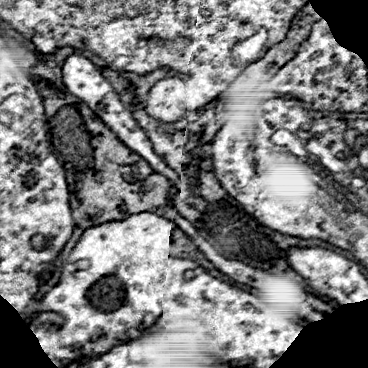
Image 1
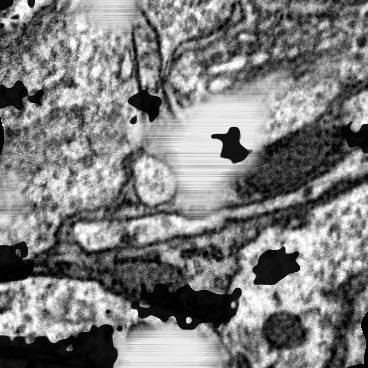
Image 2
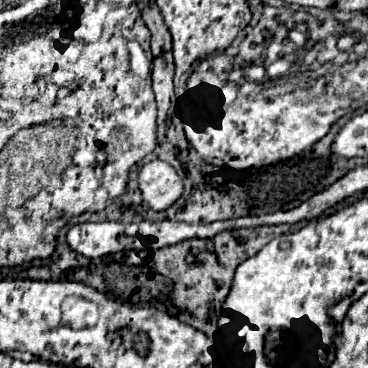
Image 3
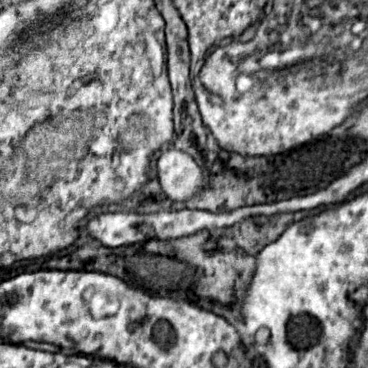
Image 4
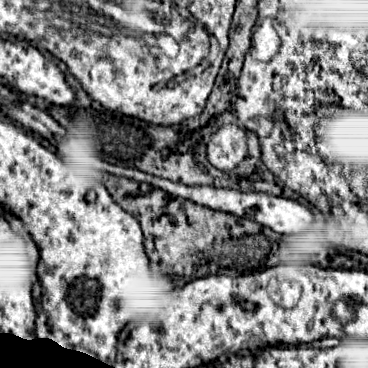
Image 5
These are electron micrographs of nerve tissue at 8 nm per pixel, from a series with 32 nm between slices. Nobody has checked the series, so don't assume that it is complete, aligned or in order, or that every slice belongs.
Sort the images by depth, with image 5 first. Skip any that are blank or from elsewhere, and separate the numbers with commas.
5, 1, 3, 4, 2

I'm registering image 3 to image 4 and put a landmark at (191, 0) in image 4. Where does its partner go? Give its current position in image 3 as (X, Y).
(177, 12)

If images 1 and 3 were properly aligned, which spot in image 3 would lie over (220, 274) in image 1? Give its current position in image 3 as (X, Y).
(301, 222)

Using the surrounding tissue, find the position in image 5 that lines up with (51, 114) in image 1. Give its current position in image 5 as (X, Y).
(267, 261)

